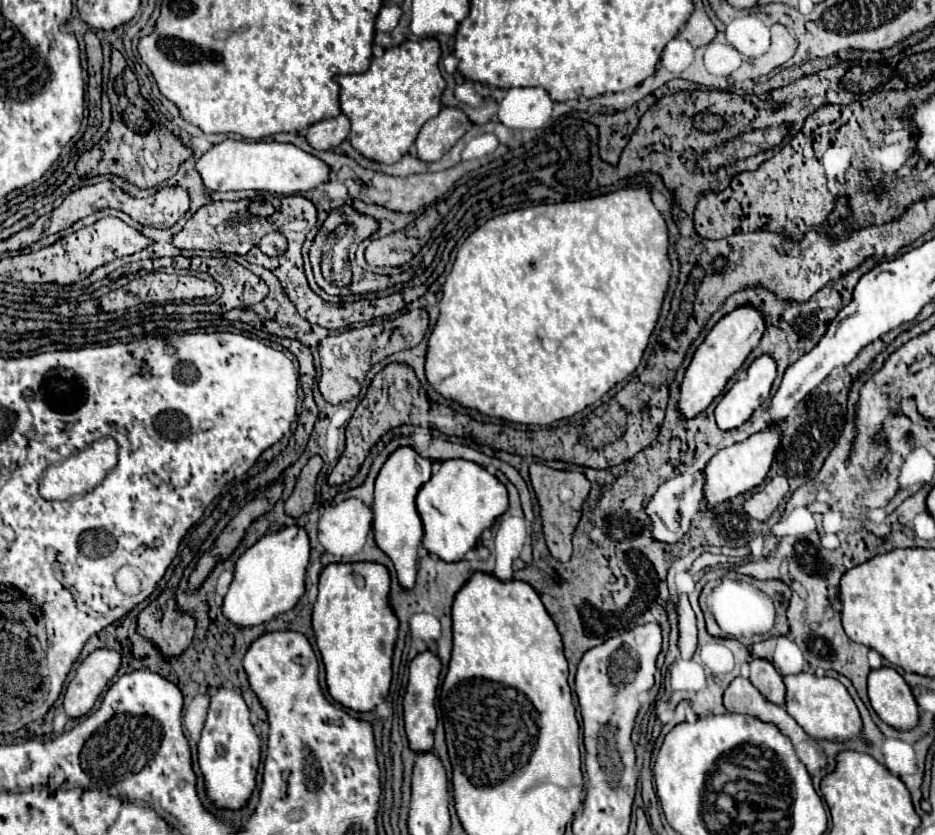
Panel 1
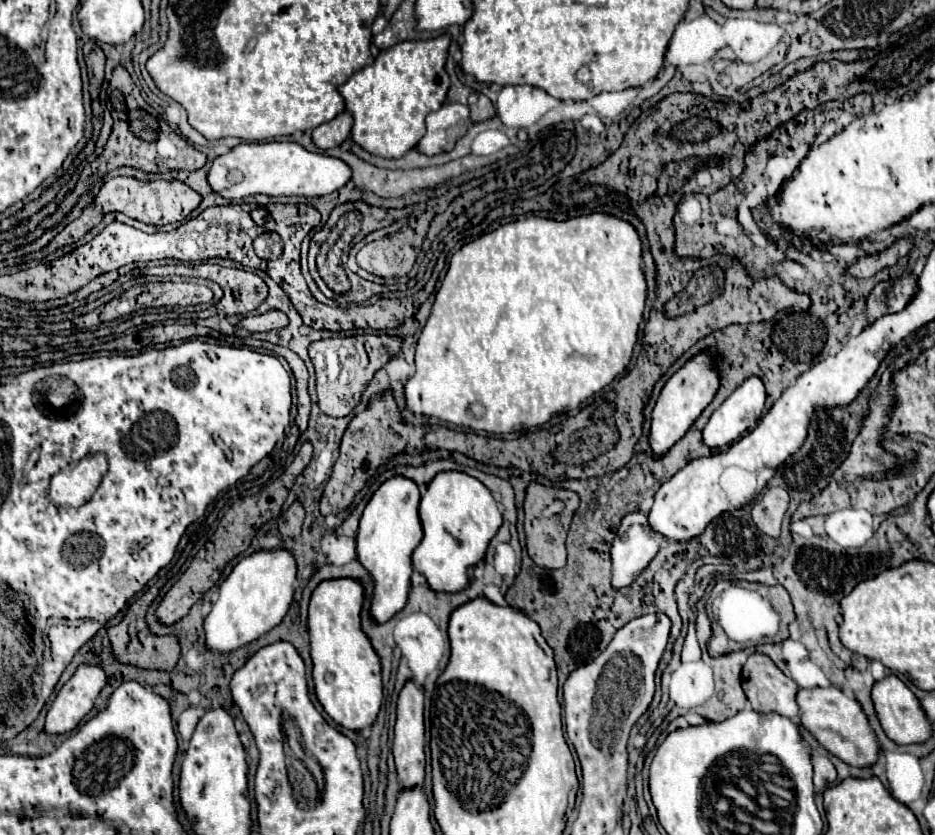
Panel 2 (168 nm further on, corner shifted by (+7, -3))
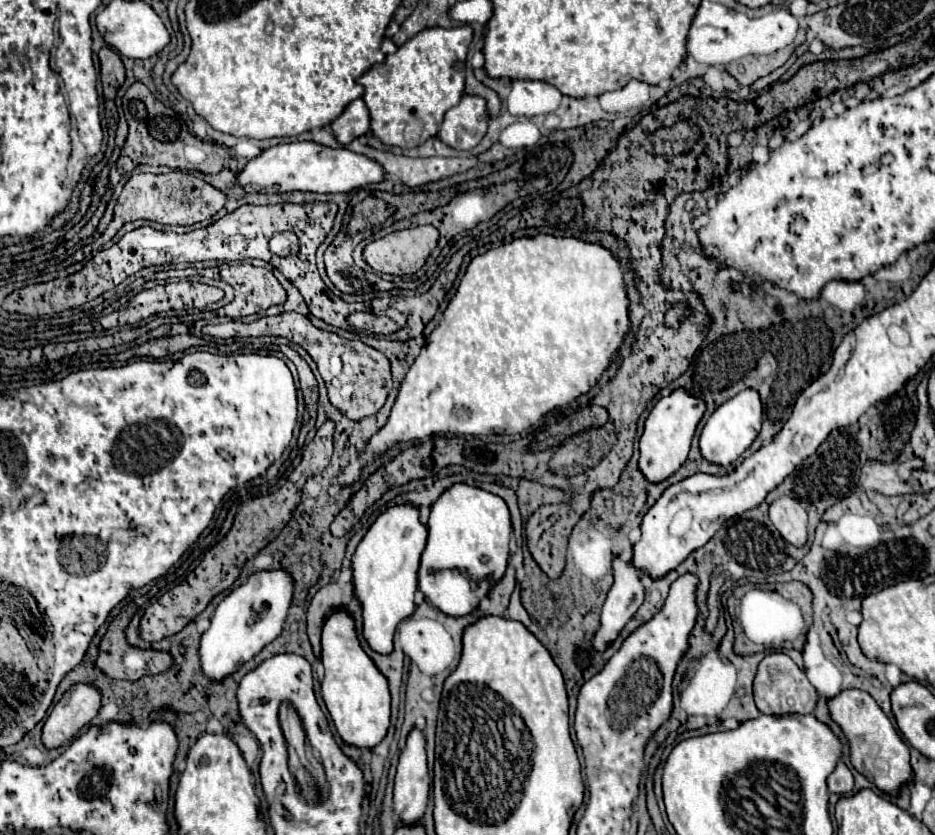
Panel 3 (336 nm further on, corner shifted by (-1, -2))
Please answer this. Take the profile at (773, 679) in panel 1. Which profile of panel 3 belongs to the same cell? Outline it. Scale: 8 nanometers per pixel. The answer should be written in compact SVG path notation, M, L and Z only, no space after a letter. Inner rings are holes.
M783 652L769 654L761 660L753 682L753 692L755 692L755 704L763 714L773 714L773 716L783 716L793 712L809 714L817 706L817 690L811 686L805 672Z

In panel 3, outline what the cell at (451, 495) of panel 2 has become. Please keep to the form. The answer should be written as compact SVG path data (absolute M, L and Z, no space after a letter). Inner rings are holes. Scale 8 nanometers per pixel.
M455 484L431 506L427 532L429 538L421 556L417 588L447 616L471 614L489 592L489 586L501 580L507 570L511 540L507 504L481 488Z

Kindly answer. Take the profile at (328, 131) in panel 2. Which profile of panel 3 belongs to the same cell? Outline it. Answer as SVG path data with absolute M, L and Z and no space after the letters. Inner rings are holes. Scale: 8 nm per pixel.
M361 98L353 100L343 114L331 124L335 138L341 144L349 144L351 140L363 136L369 130L369 110Z

